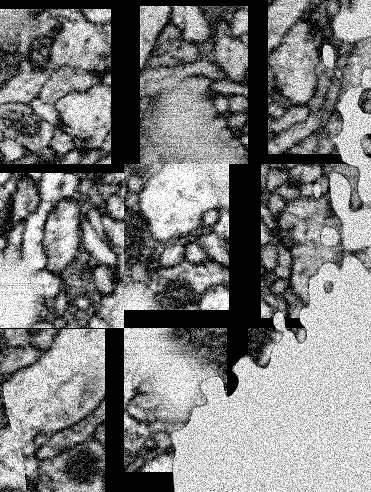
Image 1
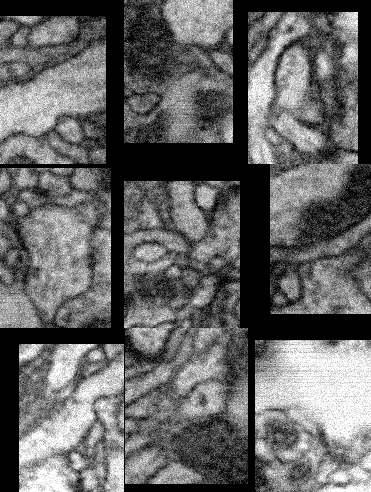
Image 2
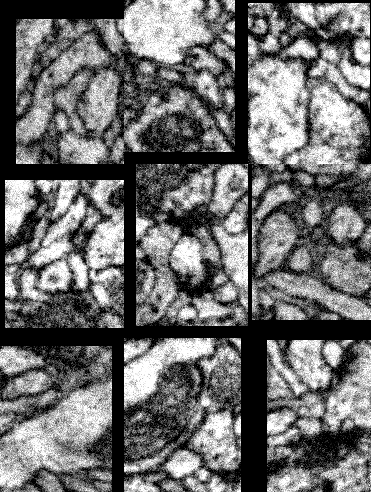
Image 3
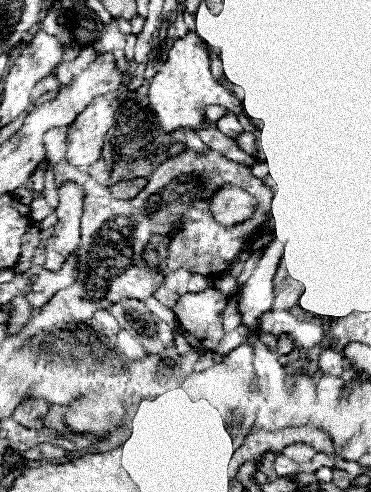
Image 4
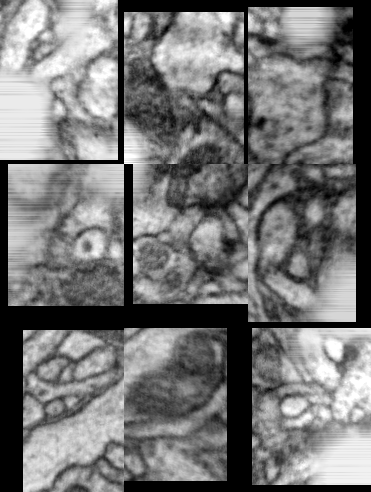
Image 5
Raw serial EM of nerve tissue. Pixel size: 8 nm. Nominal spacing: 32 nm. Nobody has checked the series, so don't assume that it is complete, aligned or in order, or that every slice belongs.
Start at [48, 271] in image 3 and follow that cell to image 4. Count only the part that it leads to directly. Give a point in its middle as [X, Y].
[121, 258]

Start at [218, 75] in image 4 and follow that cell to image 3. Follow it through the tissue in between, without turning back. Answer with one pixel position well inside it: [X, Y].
[213, 9]

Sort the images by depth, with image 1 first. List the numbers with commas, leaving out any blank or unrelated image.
1, 4, 2, 5, 3

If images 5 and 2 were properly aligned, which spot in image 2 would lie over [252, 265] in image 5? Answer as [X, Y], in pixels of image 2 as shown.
[264, 110]

